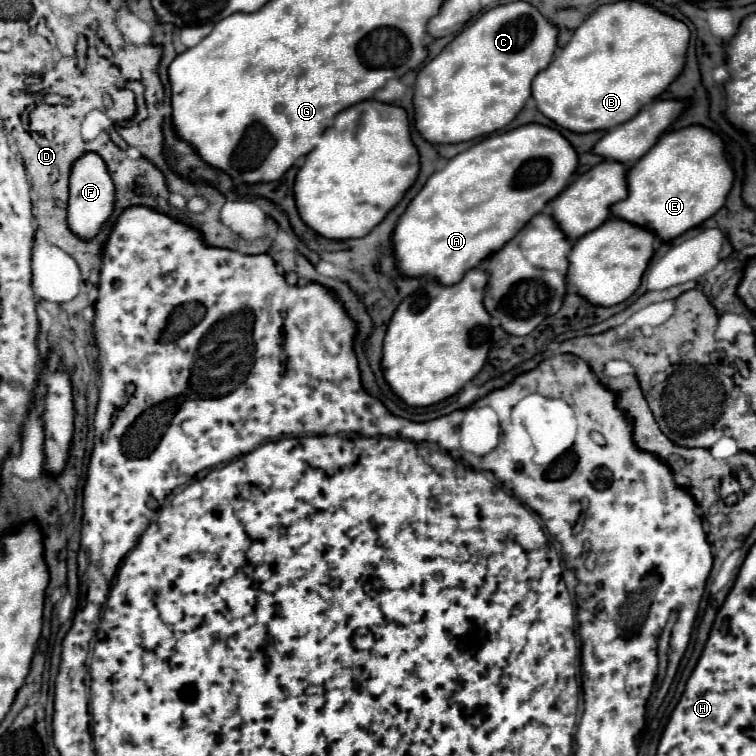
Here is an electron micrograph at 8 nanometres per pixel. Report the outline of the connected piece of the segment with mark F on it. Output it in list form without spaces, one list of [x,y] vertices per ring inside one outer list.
[[[86,153],[72,165],[72,173],[70,173],[68,229],[76,237],[90,241],[102,231],[102,227],[108,221],[108,217],[112,215],[112,211],[114,211],[114,183],[106,171],[106,165],[104,165],[102,157],[98,157],[96,153]]]

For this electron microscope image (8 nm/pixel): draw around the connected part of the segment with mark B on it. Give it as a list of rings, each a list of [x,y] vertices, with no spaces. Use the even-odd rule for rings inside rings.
[[[620,1],[614,5],[602,5],[574,31],[570,43],[558,53],[558,57],[534,77],[532,97],[536,107],[544,117],[572,133],[592,133],[618,127],[620,123],[632,119],[642,105],[664,93],[676,79],[684,67],[688,39],[690,31],[682,21],[672,19],[670,15],[664,15],[644,3]]]

